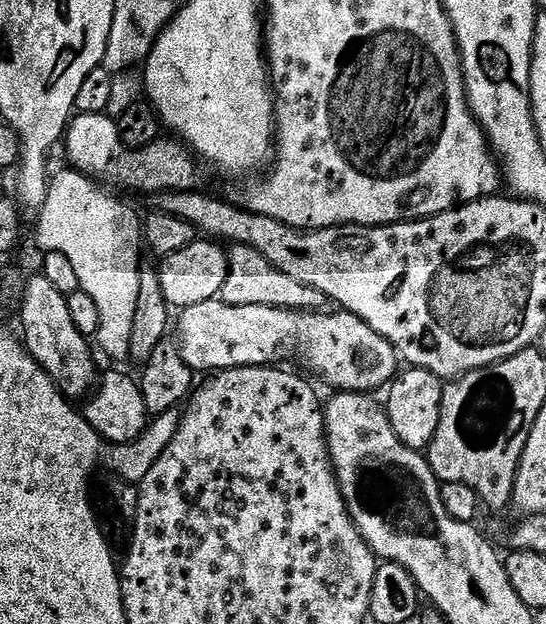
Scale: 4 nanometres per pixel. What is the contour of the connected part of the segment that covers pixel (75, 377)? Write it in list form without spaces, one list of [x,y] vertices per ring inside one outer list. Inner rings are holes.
[[[39,276],[35,281],[26,285],[22,294],[21,307],[23,306],[23,332],[22,339],[25,341],[25,347],[30,352],[31,357],[38,362],[43,369],[51,375],[52,380],[64,382],[68,380],[71,384],[83,384],[95,372],[95,360],[91,357],[91,348],[87,345],[85,337],[79,333],[79,328],[75,325],[75,320],[71,317],[71,308],[67,305],[67,300],[46,280]]]

